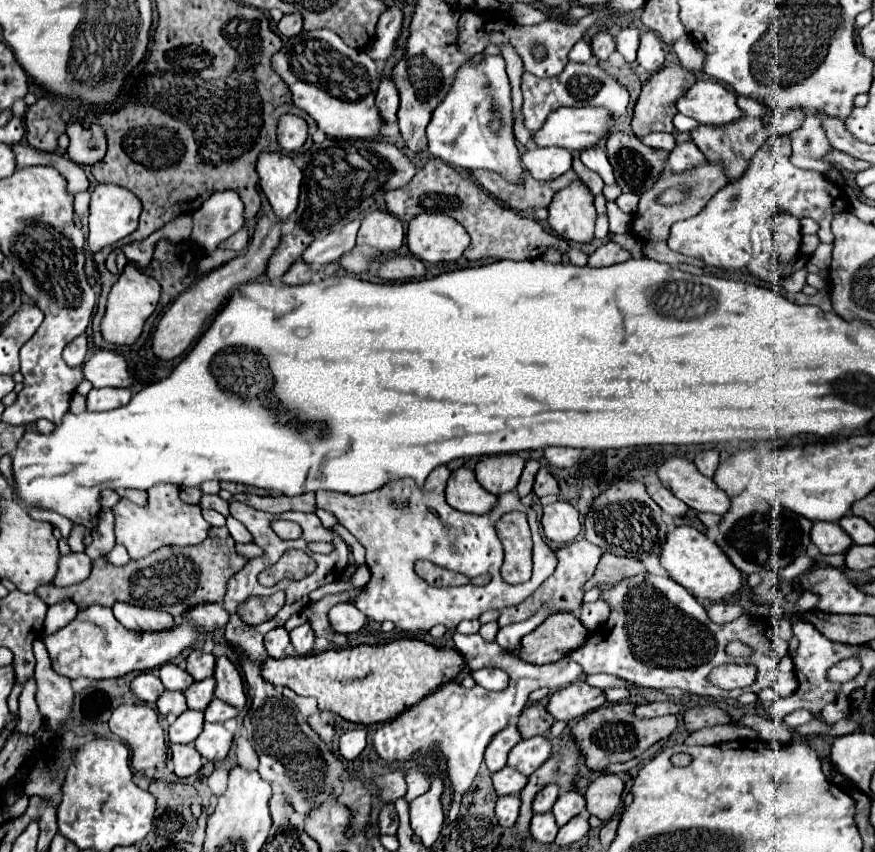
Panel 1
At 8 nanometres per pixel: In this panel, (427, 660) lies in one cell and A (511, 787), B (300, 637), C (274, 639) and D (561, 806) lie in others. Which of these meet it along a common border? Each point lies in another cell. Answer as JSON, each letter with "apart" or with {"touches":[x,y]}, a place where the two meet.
{"A":"apart","B":{"touches":[304,655]},"C":{"touches":[276,658]},"D":"apart"}

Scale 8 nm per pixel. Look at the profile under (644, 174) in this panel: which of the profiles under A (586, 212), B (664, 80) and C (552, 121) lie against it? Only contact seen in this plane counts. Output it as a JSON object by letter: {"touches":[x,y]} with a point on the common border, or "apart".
{"A":"apart","B":{"touches":[635,136]},"C":{"touches":[607,134]}}

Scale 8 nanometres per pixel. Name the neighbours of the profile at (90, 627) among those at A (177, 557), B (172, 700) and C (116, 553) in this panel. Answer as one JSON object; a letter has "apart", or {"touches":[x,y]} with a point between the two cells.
{"A":{"touches":[197,604]},"B":"apart","C":"apart"}

